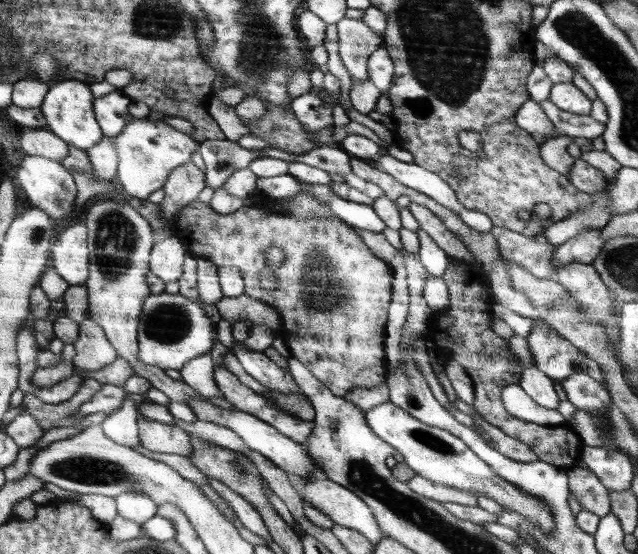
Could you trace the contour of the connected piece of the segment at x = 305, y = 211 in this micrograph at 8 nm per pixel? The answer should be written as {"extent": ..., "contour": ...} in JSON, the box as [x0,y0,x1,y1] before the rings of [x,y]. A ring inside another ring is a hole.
{"extent":[174,181,391,395],"contour":[[[301,181],[300,184],[300,192],[298,194],[295,194],[294,196],[288,197],[287,199],[279,199],[279,200],[286,200],[286,210],[283,210],[282,212],[277,211],[276,209],[269,209],[265,208],[265,203],[263,204],[258,197],[257,198],[257,204],[250,206],[247,204],[243,204],[237,211],[234,211],[233,213],[228,214],[220,214],[217,213],[209,204],[203,203],[202,201],[195,200],[191,203],[188,203],[185,207],[182,207],[178,211],[178,219],[177,223],[174,228],[174,235],[181,240],[181,243],[185,245],[185,249],[188,252],[191,252],[196,258],[203,258],[205,260],[210,261],[210,263],[213,263],[214,265],[217,265],[218,268],[222,267],[229,267],[233,266],[240,271],[241,278],[244,281],[244,293],[247,294],[249,297],[260,299],[261,301],[264,301],[266,304],[269,304],[269,307],[273,307],[275,311],[277,311],[278,315],[280,316],[280,320],[282,321],[282,329],[281,334],[283,335],[286,344],[288,345],[290,349],[291,356],[295,359],[298,359],[303,365],[306,366],[307,369],[310,370],[312,374],[316,378],[319,378],[329,389],[331,389],[331,392],[335,393],[336,395],[345,395],[349,389],[352,387],[375,387],[376,385],[381,385],[381,383],[386,383],[385,381],[385,369],[389,369],[389,367],[385,367],[385,363],[388,363],[388,361],[385,361],[385,345],[383,345],[383,333],[385,333],[385,325],[387,325],[387,309],[389,309],[389,301],[391,301],[391,269],[389,269],[389,265],[385,263],[385,260],[381,261],[381,258],[379,258],[367,245],[366,242],[363,241],[363,237],[359,235],[353,229],[348,223],[345,223],[342,219],[339,219],[330,209],[327,204],[324,204],[318,197],[313,197],[313,194],[311,192],[308,192],[307,189],[307,183]],[[270,247],[277,247],[279,249],[282,249],[285,254],[285,259],[283,260],[283,265],[281,265],[279,269],[279,281],[277,282],[277,289],[275,291],[265,291],[265,289],[261,289],[261,285],[259,285],[259,272],[264,268],[267,267],[267,252]]]}

